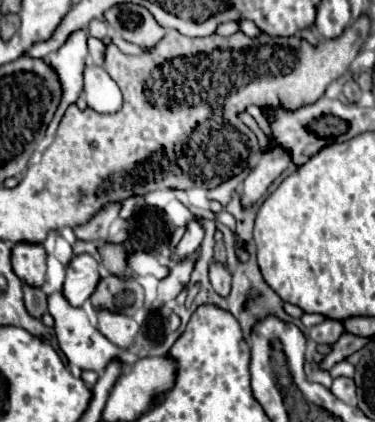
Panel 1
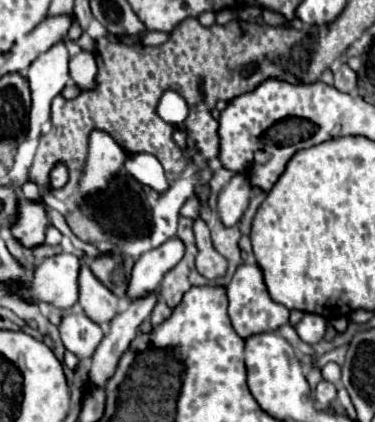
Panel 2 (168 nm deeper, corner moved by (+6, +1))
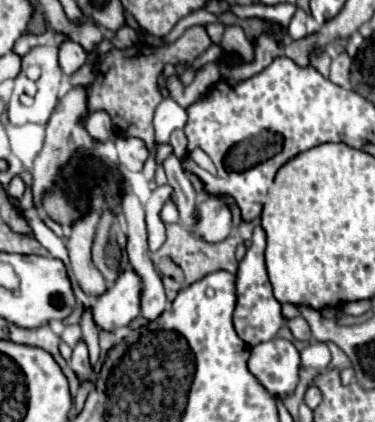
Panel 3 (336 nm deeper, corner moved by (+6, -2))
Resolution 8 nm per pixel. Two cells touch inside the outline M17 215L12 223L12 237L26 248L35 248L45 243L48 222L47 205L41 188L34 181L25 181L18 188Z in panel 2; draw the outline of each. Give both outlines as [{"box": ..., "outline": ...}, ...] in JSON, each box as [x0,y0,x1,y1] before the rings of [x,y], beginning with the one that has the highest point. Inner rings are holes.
[{"box":[18,181,44,202],"outline":[[[25,181],[18,188],[18,193],[28,201],[44,202],[44,196],[42,196],[41,188],[34,181]]]},{"box":[10,196,49,248],"outline":[[[18,196],[16,220],[10,226],[12,237],[26,248],[35,248],[45,243],[45,230],[49,224],[45,202],[28,201]]]}]

